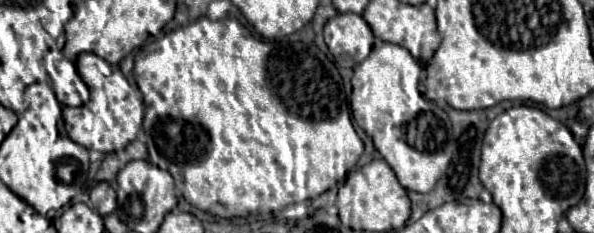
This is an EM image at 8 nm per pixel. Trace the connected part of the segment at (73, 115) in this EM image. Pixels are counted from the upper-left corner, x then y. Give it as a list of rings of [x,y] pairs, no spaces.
[[[82,52],[78,56],[76,68],[90,90],[90,100],[79,107],[63,108],[62,115],[68,136],[74,142],[86,146],[88,150],[94,148],[104,154],[126,148],[132,140],[136,140],[136,134],[142,126],[144,102],[138,88],[134,88],[124,78],[122,70],[116,64],[108,64],[106,60],[102,60],[92,52]]]

